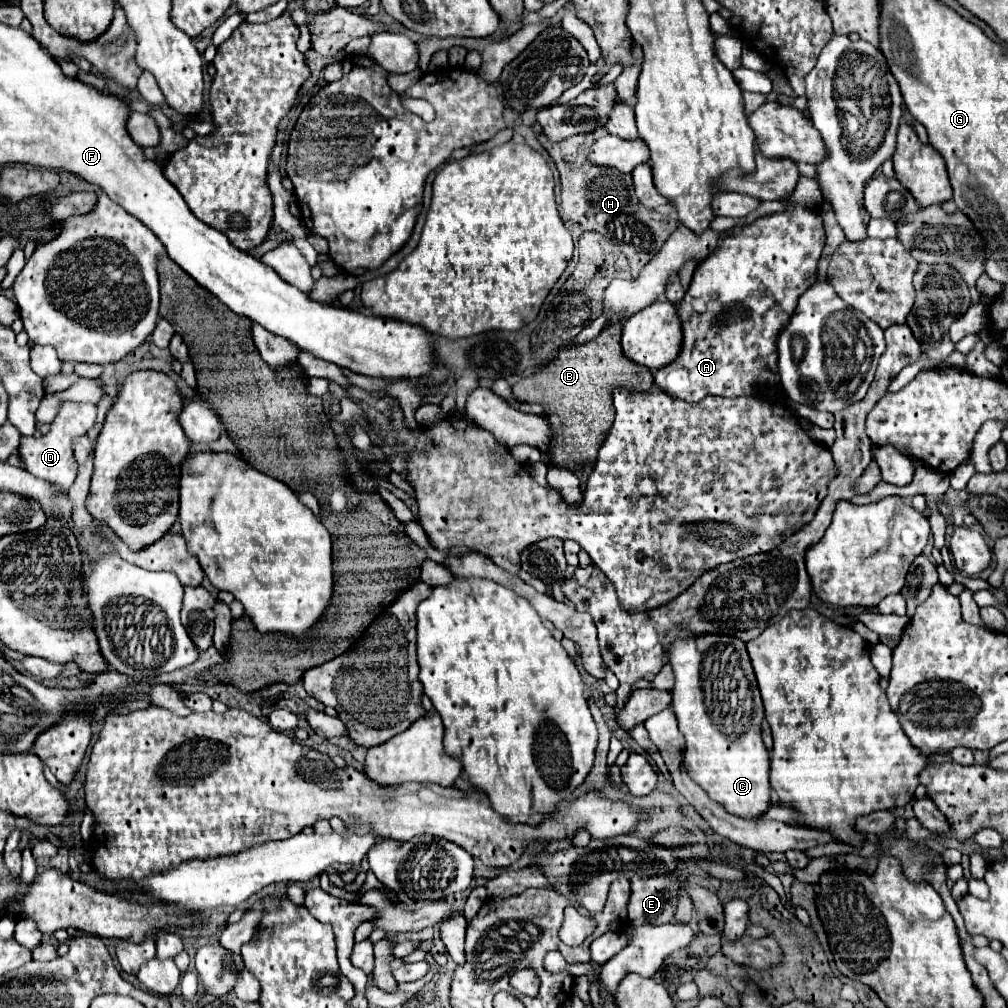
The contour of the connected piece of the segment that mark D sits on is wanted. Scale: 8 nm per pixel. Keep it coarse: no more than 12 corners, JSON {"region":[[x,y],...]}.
{"region":[[60,405],[44,437],[22,437],[28,473],[74,483],[72,441],[96,421],[96,405]]}

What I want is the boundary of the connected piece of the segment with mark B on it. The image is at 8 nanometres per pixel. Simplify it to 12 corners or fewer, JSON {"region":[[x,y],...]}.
{"region":[[622,321],[562,347],[514,385],[554,431],[550,465],[594,463],[616,387],[652,371],[622,353]]}

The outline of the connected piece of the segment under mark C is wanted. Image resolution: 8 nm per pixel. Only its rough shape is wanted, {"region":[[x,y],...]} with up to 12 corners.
{"region":[[744,641],[670,645],[688,775],[728,813],[770,805]]}

